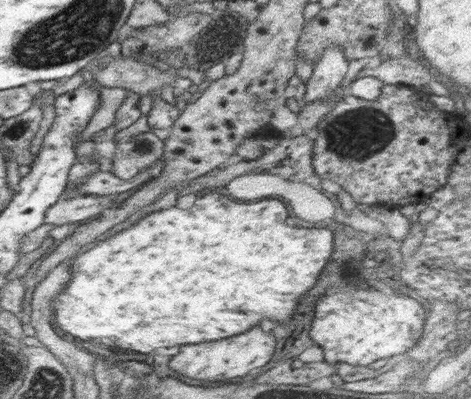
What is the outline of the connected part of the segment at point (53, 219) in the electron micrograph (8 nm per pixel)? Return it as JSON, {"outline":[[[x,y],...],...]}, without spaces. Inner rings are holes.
{"outline":[[[76,195],[69,199],[59,199],[46,211],[45,223],[58,226],[98,217],[105,210],[114,207],[112,200],[115,196],[109,195],[104,200],[94,195]]]}

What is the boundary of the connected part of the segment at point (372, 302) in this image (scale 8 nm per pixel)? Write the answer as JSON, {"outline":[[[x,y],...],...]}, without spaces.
{"outline":[[[348,283],[346,286],[348,288],[328,291],[316,306],[310,338],[321,347],[327,362],[368,366],[376,360],[406,352],[406,348],[414,346],[422,336],[424,308],[414,298],[386,296],[378,286],[367,289],[352,288]]]}

